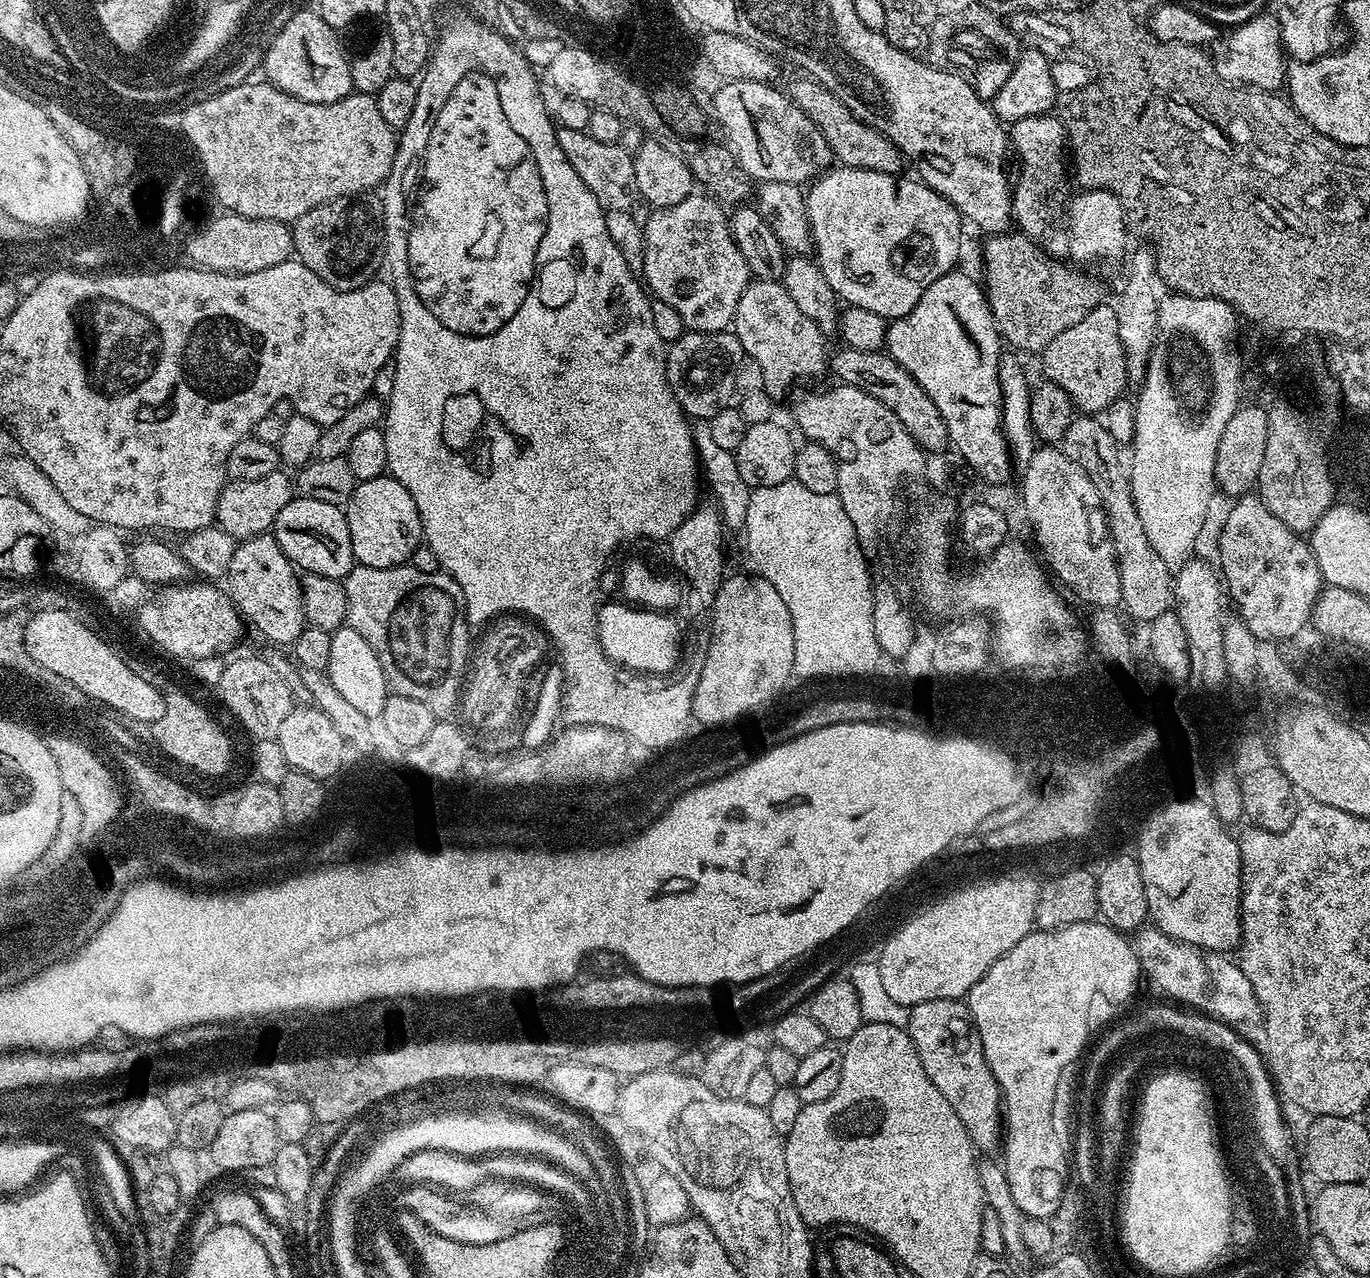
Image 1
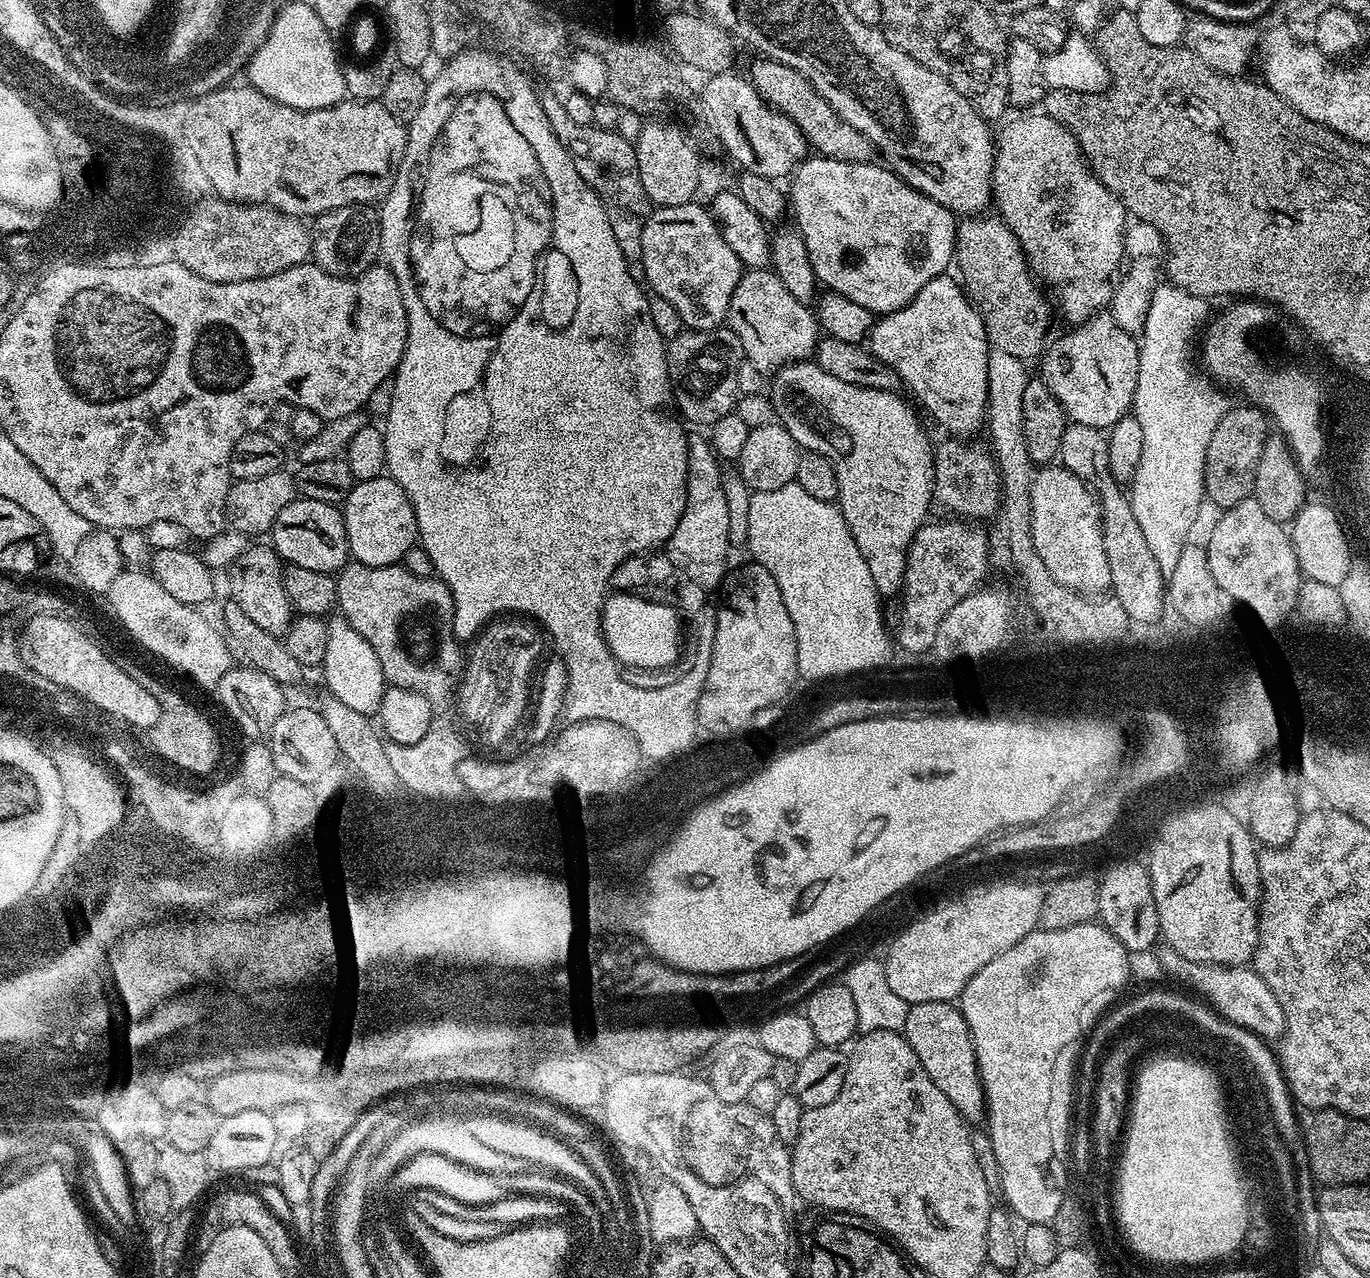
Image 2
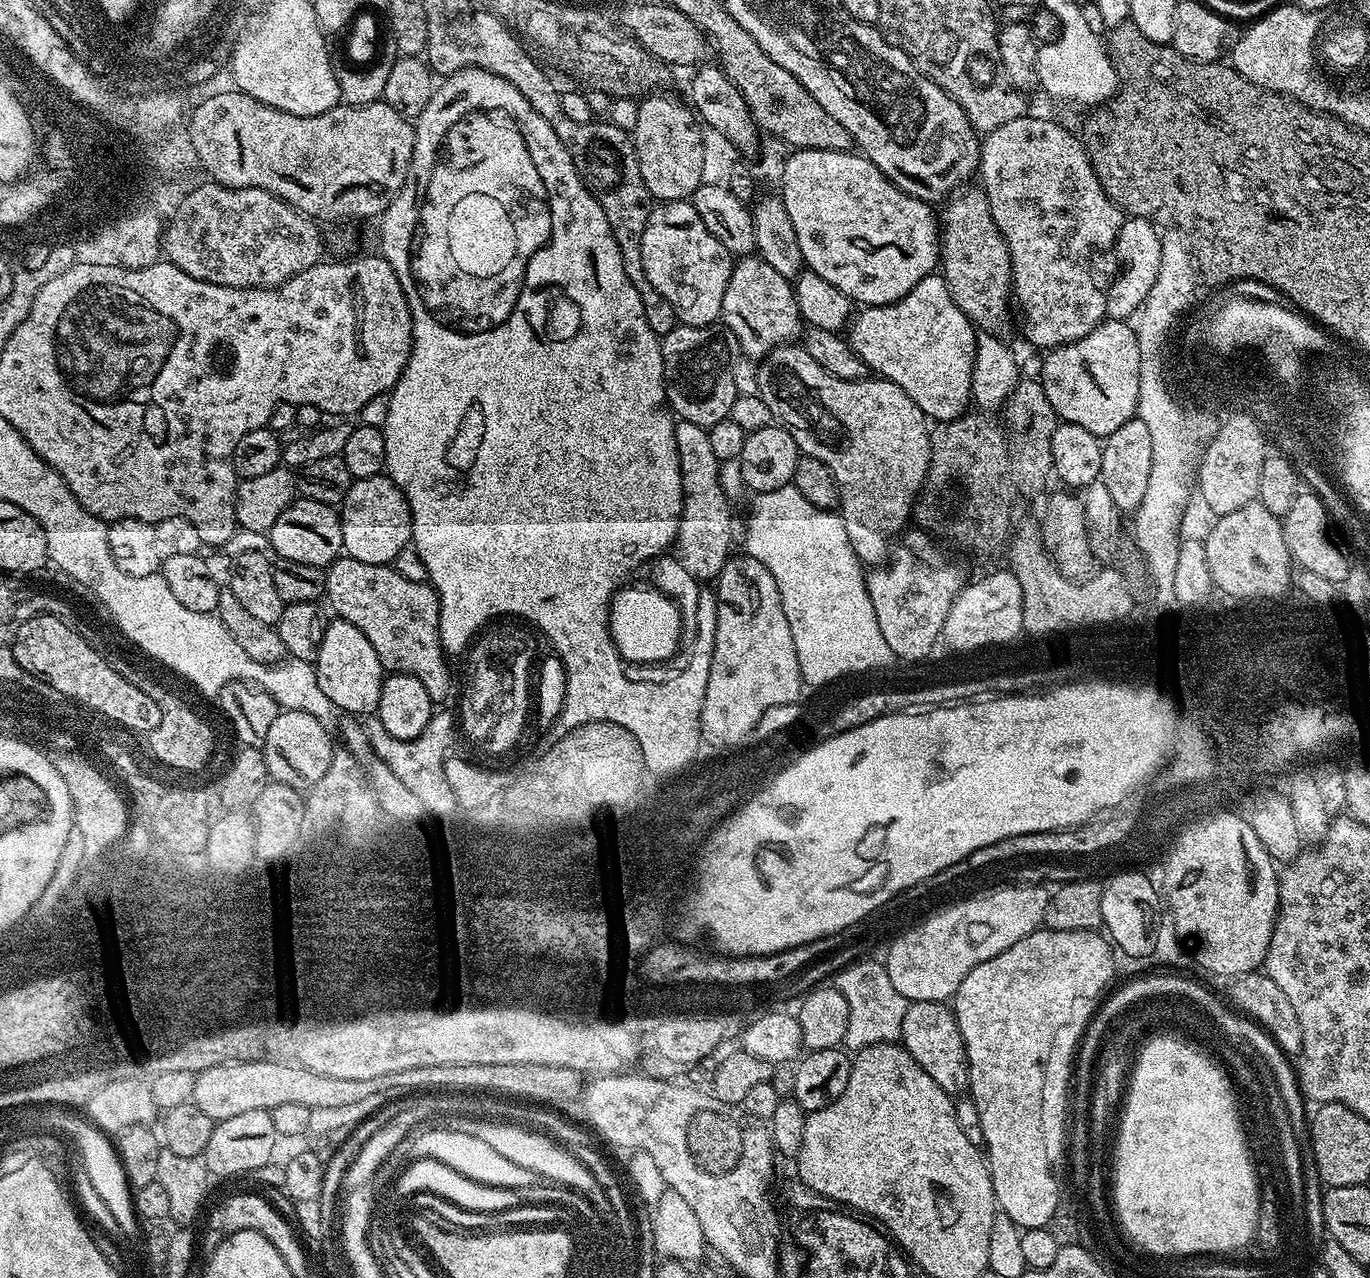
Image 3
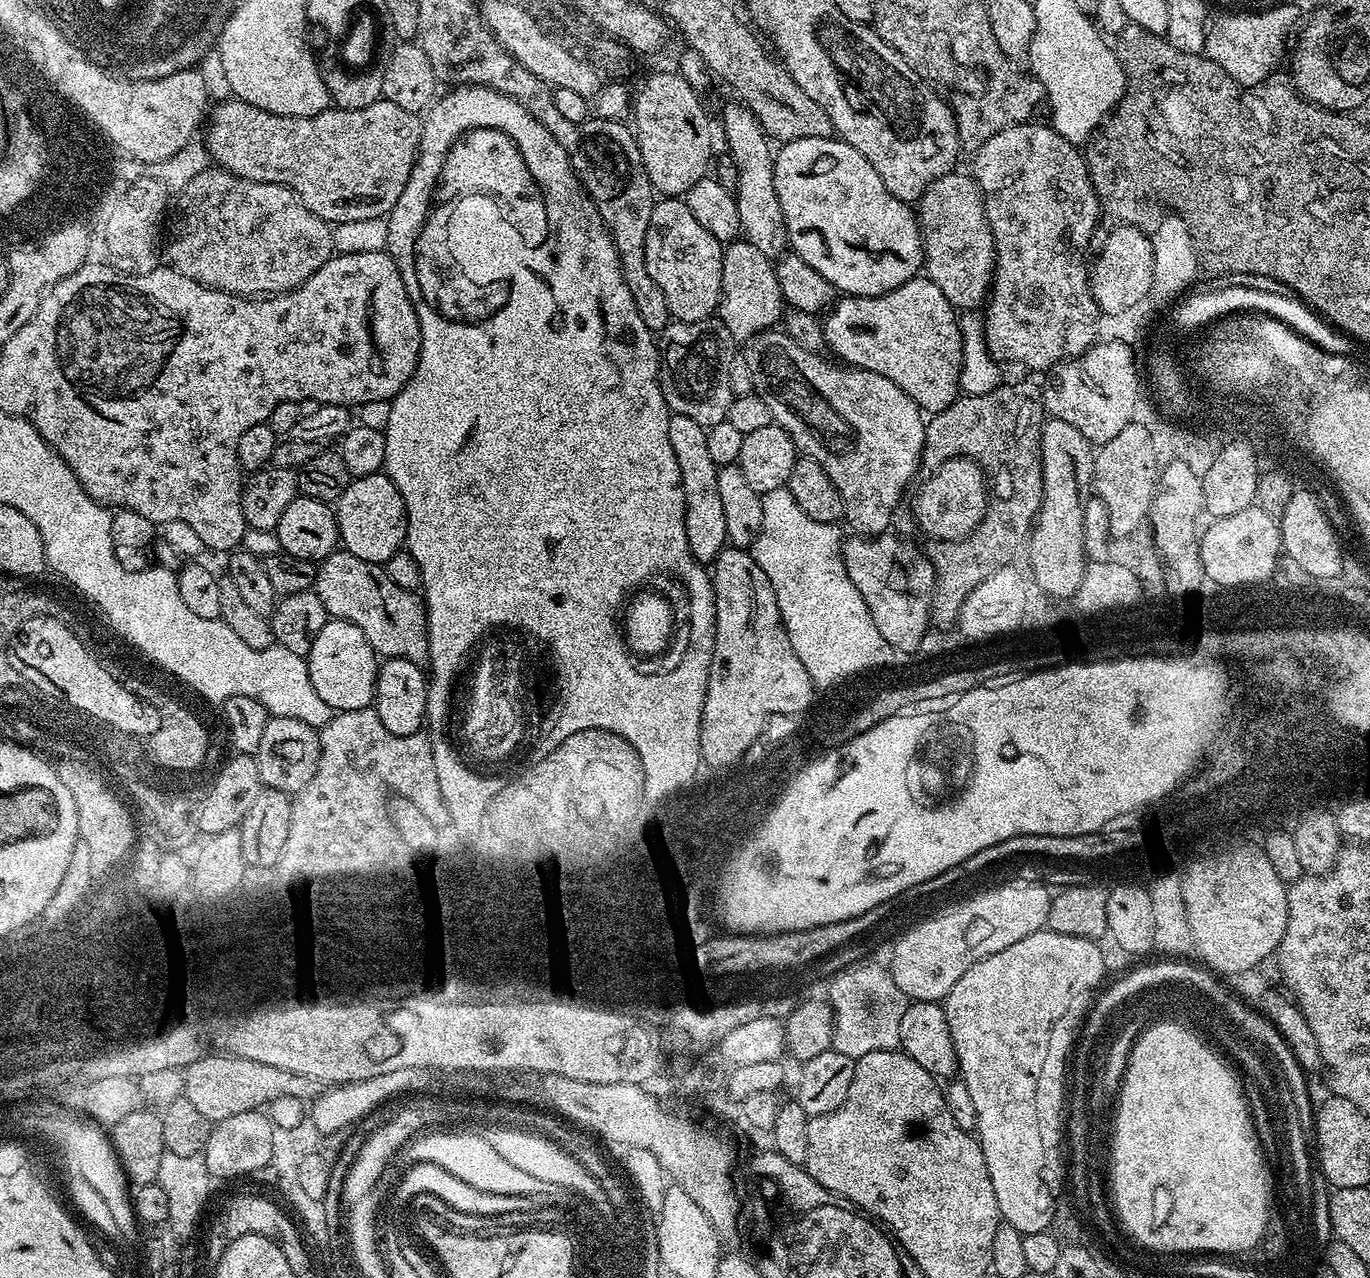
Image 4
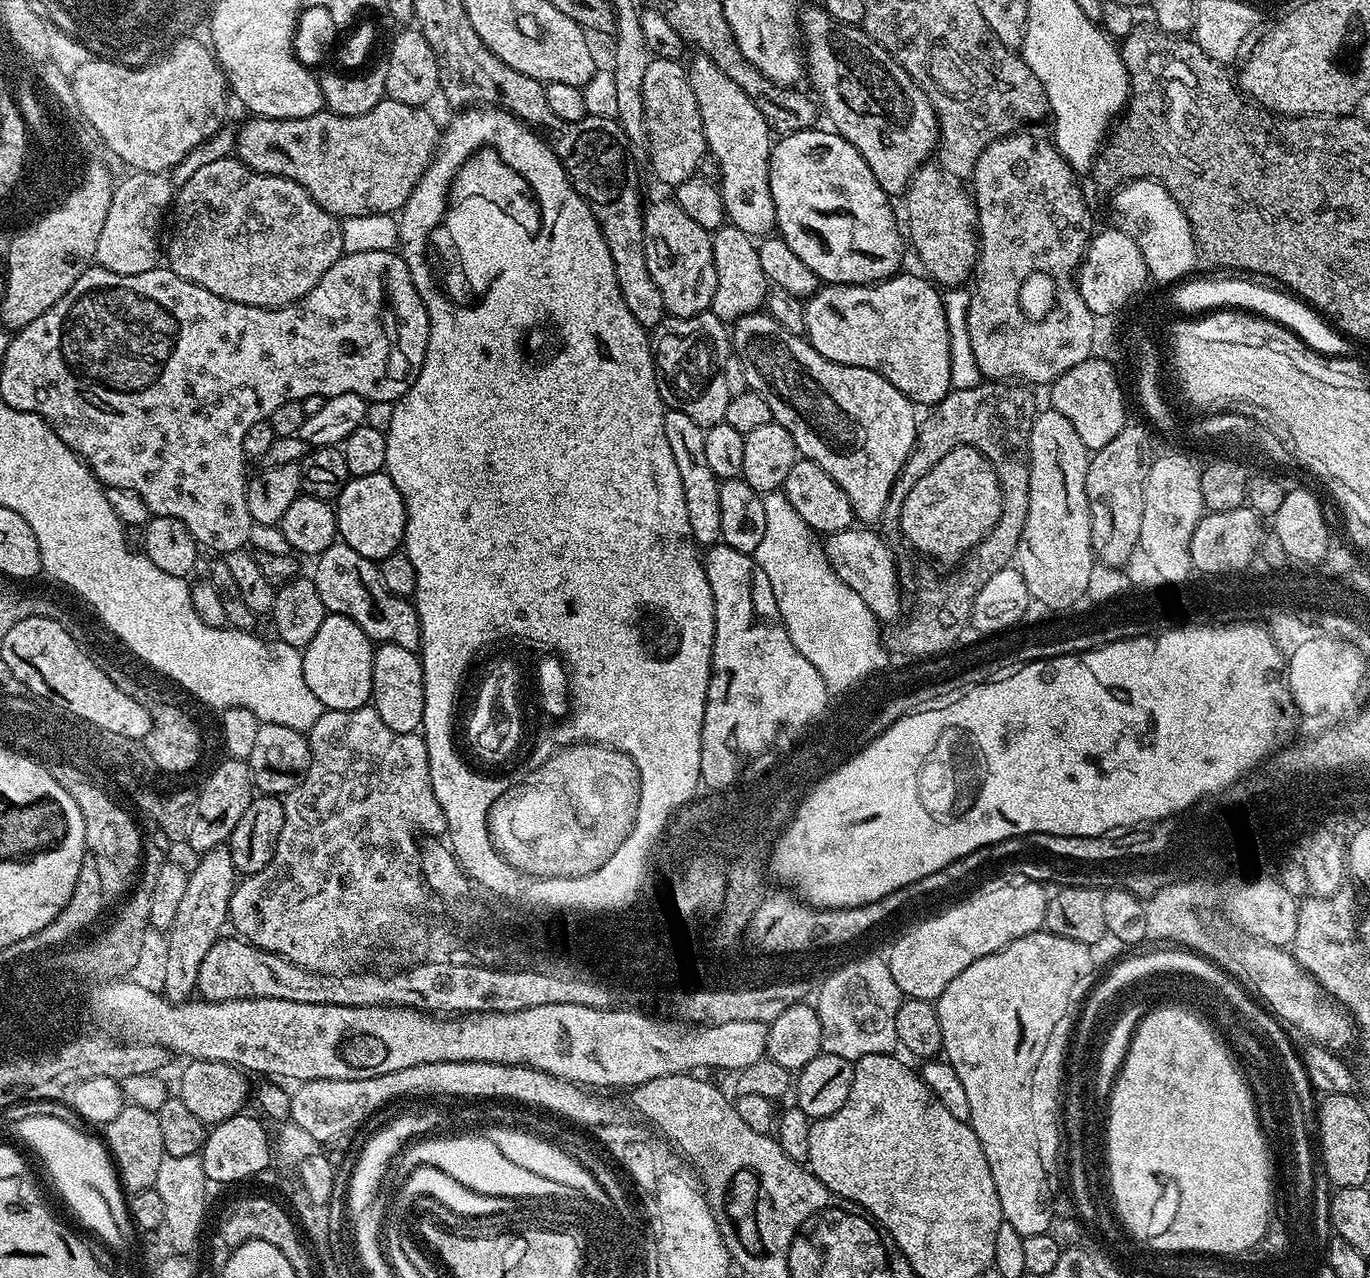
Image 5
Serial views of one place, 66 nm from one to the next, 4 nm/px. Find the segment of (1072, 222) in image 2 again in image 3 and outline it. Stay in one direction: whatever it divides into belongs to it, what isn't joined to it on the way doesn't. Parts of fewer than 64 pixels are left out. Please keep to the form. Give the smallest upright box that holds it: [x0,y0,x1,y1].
[978,114,1125,350]

